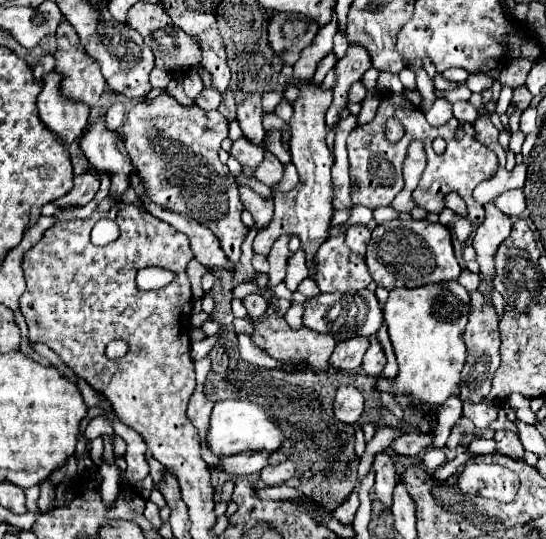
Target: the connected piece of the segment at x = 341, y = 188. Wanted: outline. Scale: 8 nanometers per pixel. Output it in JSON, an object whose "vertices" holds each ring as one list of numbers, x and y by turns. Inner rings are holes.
{"vertices":[[348,115,346,119,340,121,336,133,336,145,334,145,334,167,332,167,332,207,334,209,350,209,352,201,350,201,350,175,348,175,348,151,346,151,346,137,352,131,352,127,356,127,358,117,356,115]]}

